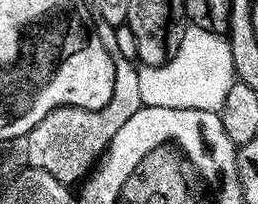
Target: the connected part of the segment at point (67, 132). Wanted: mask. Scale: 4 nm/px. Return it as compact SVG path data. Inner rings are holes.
M101 18L95 21L94 27L105 50L114 56L112 100L108 100L108 104L104 104L104 108L99 110L54 109L48 116L44 116L44 120L40 120L40 124L36 124L24 139L26 158L30 161L27 163L33 169L48 172L48 176L56 176L60 184L68 187L81 183L89 175L97 166L98 159L106 153L112 136L116 136L116 132L120 132L120 127L131 116L136 116L136 112L143 106L142 76L139 67L134 67L135 63L131 59L119 55L116 41L117 27Z

